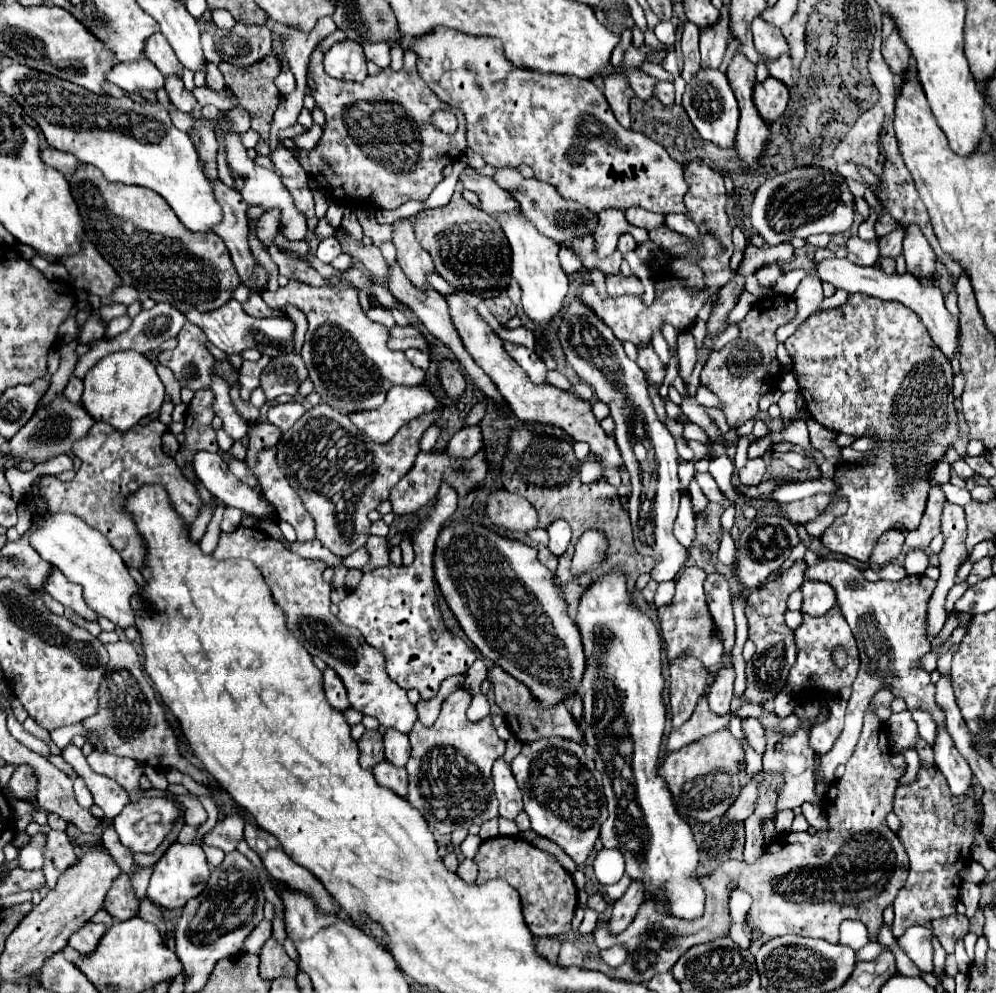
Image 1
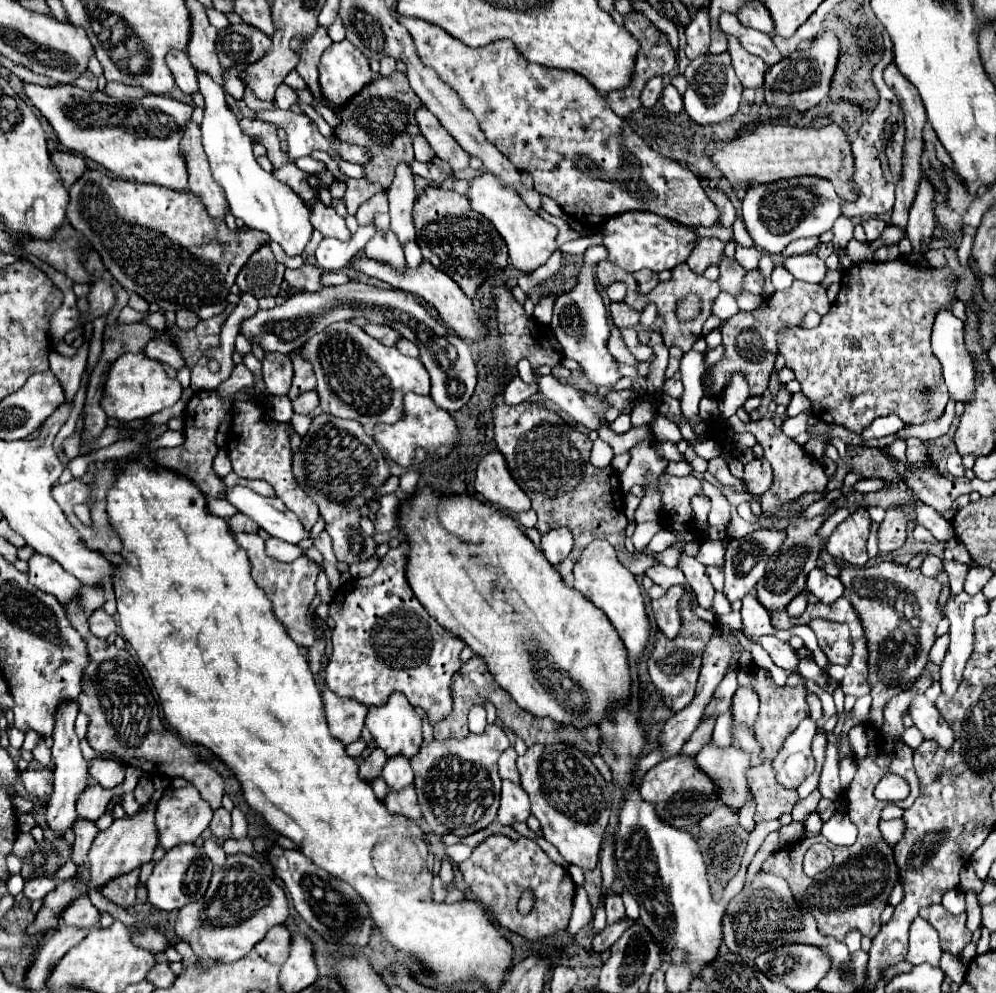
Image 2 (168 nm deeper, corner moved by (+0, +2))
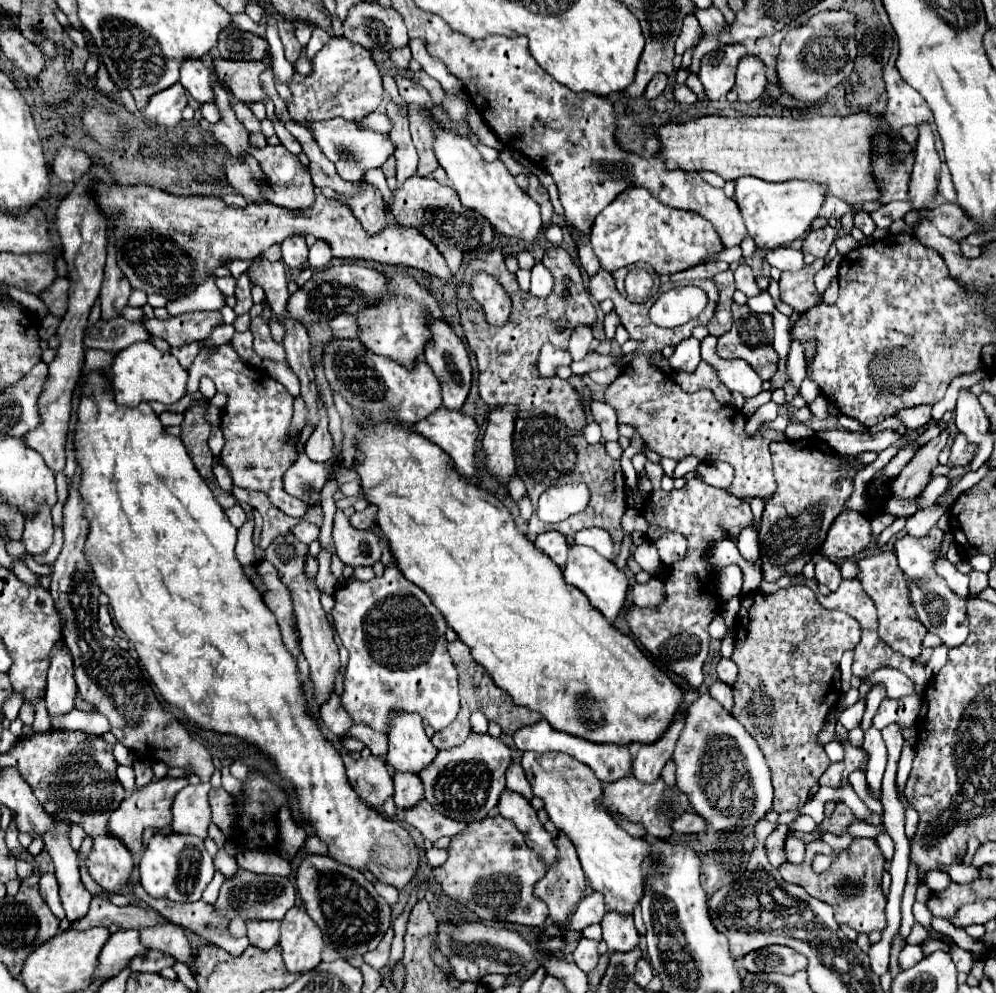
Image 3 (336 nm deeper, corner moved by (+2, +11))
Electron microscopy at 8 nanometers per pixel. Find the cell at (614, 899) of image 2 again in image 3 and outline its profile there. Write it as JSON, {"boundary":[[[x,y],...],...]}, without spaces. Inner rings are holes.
{"boundary":[[[605,914],[603,922],[603,940],[609,946],[609,952],[629,952],[637,946],[639,934],[633,924],[631,914]]]}

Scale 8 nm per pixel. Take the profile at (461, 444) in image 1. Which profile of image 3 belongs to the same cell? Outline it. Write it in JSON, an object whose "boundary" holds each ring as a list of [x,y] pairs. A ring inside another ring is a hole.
{"boundary":[[[395,560],[385,566],[383,576],[377,576],[369,582],[353,580],[333,594],[335,606],[331,616],[335,620],[335,630],[349,652],[349,662],[345,666],[343,676],[343,694],[341,704],[351,714],[353,720],[369,724],[377,732],[385,732],[387,712],[393,708],[417,712],[427,720],[433,730],[441,730],[449,726],[459,710],[459,694],[457,694],[457,670],[447,652],[445,630],[447,622],[443,614],[431,604],[429,596],[403,578]]]}

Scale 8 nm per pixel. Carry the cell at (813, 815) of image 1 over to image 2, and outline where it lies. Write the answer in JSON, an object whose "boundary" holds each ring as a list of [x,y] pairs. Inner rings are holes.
{"boundary":[[[835,813],[829,823],[823,825],[821,831],[833,845],[853,845],[857,839],[857,825],[845,815],[845,813]]]}

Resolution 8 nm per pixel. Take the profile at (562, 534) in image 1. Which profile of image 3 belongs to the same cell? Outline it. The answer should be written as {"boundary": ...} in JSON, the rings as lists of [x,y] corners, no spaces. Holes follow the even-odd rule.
{"boundary":[[[549,530],[539,534],[535,540],[535,546],[543,550],[557,566],[563,566],[567,562],[567,540],[561,532]]]}

